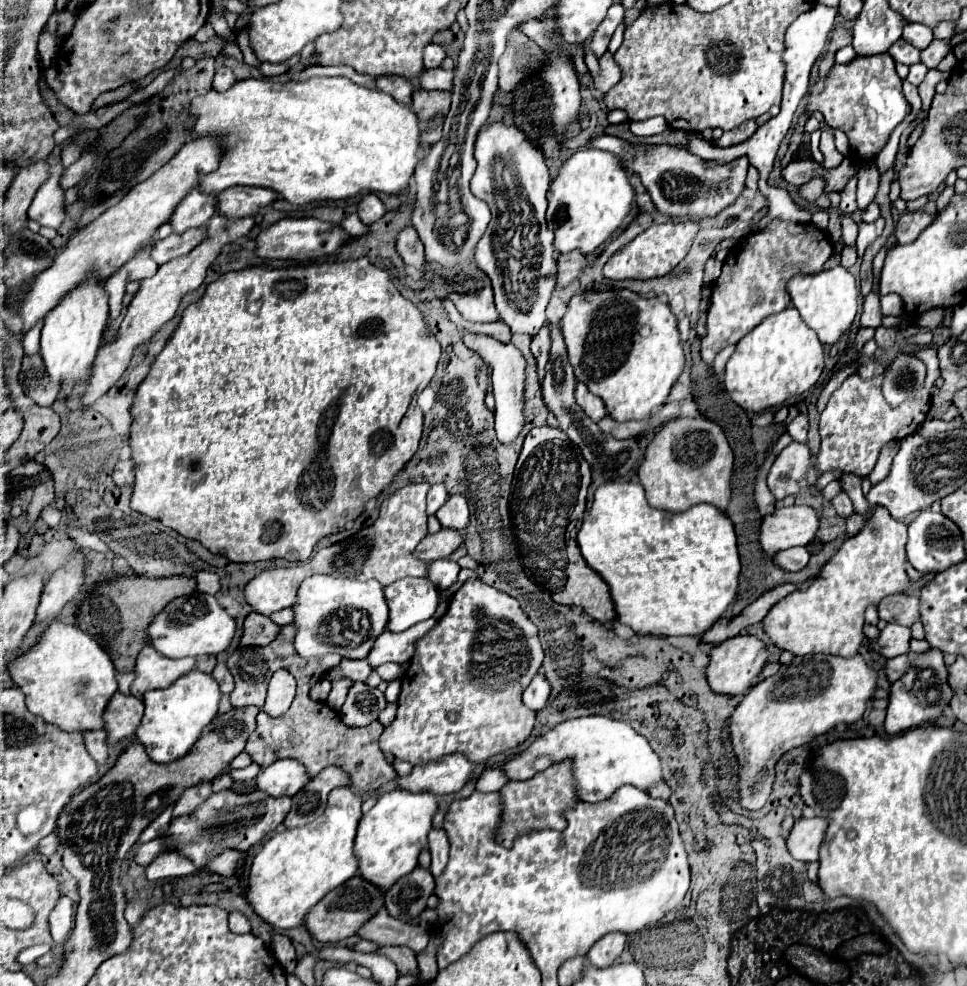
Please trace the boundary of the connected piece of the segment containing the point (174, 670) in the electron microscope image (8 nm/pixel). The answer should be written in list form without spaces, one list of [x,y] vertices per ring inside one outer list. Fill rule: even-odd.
[[[145,646],[141,654],[137,656],[137,666],[135,666],[135,682],[131,686],[133,696],[143,698],[147,690],[155,688],[167,688],[171,686],[177,678],[183,674],[191,672],[197,668],[195,658],[167,658],[159,652],[153,650],[153,646]]]

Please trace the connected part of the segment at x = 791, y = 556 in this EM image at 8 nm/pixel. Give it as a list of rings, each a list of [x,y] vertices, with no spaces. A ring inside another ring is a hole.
[[[787,548],[787,550],[779,550],[775,556],[773,556],[773,562],[781,568],[781,570],[787,570],[787,572],[799,572],[805,562],[807,562],[807,550],[803,548]]]

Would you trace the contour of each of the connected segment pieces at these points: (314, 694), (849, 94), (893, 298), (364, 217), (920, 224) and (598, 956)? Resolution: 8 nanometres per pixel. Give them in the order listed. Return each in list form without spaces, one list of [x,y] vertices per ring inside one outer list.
[[[323,678],[323,682],[317,682],[313,688],[311,688],[311,698],[315,702],[325,702],[325,698],[329,696],[329,690],[331,690],[331,682],[327,678]]]
[[[889,54],[871,58],[857,56],[851,64],[835,64],[825,80],[817,80],[809,92],[807,114],[819,110],[829,126],[843,130],[851,144],[851,158],[859,168],[871,164],[887,144],[891,132],[911,114],[911,104],[903,96],[901,78],[895,72],[895,62]]]
[[[897,294],[881,296],[881,314],[883,316],[901,316],[903,314],[903,304]]]
[[[367,194],[359,202],[359,218],[361,218],[363,224],[371,226],[373,222],[381,220],[383,216],[385,216],[385,206],[383,206],[383,202],[375,194]]]
[[[905,212],[897,222],[897,242],[899,244],[911,244],[915,238],[935,220],[935,214],[927,212]]]
[[[611,932],[605,934],[601,940],[593,944],[593,948],[587,954],[587,962],[595,968],[607,968],[611,966],[623,952],[625,946],[625,936],[621,932]]]

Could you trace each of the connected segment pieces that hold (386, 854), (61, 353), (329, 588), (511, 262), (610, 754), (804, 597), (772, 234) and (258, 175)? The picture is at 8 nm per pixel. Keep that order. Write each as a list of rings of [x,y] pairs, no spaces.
[[[393,788],[379,796],[377,804],[363,814],[357,838],[355,838],[355,854],[359,856],[359,876],[369,878],[369,882],[381,886],[381,890],[389,890],[399,878],[411,874],[417,868],[417,858],[423,848],[429,848],[429,832],[435,812],[439,810],[437,794],[419,792],[413,794],[403,788]]]
[[[87,278],[87,282],[71,290],[71,294],[67,294],[67,298],[63,298],[63,302],[59,302],[59,306],[45,316],[39,354],[51,382],[61,382],[69,386],[87,382],[91,364],[101,346],[107,318],[107,294],[103,292],[103,282],[99,282],[97,278]]]
[[[315,574],[309,576],[301,588],[299,588],[299,602],[293,606],[295,610],[295,626],[297,626],[297,636],[295,636],[295,650],[301,656],[323,656],[329,652],[341,654],[343,658],[351,660],[361,660],[367,658],[371,652],[371,646],[375,638],[387,628],[387,616],[389,616],[389,606],[383,596],[383,588],[375,580],[347,580],[343,576],[325,576],[325,574]]]
[[[497,122],[479,130],[475,160],[477,170],[471,180],[471,192],[487,202],[493,214],[487,232],[475,248],[475,262],[491,278],[497,312],[511,328],[511,334],[535,336],[547,322],[545,308],[557,280],[557,252],[545,222],[545,194],[551,184],[545,158],[521,130]]]
[[[585,716],[573,718],[557,724],[545,736],[537,738],[525,752],[509,760],[503,768],[509,778],[527,780],[533,774],[545,770],[551,762],[573,758],[573,770],[577,780],[577,796],[583,802],[601,802],[611,798],[619,786],[631,784],[639,790],[649,790],[651,786],[663,782],[661,758],[653,752],[645,736],[633,730],[631,724],[623,720],[613,720],[607,716]]]
[[[875,506],[869,524],[855,536],[847,538],[837,554],[821,568],[807,588],[799,588],[781,598],[765,616],[763,626],[771,640],[795,656],[835,654],[853,658],[863,646],[863,614],[885,596],[905,592],[909,576],[905,572],[907,526],[891,518],[885,506]]]
[[[775,220],[767,228],[743,238],[727,256],[721,276],[713,282],[711,304],[707,310],[707,334],[701,340],[701,356],[713,366],[715,356],[729,344],[737,344],[767,316],[791,304],[787,282],[797,274],[819,274],[833,254],[827,232],[813,224],[793,224]]]
[[[313,76],[303,82],[267,82],[241,80],[227,92],[211,90],[191,102],[191,114],[197,116],[195,134],[225,136],[225,154],[219,170],[201,180],[201,190],[221,192],[231,186],[263,186],[279,192],[291,204],[307,204],[313,200],[345,200],[365,192],[403,194],[409,188],[415,166],[425,158],[419,142],[417,114],[395,102],[381,90],[357,86],[349,78]]]

